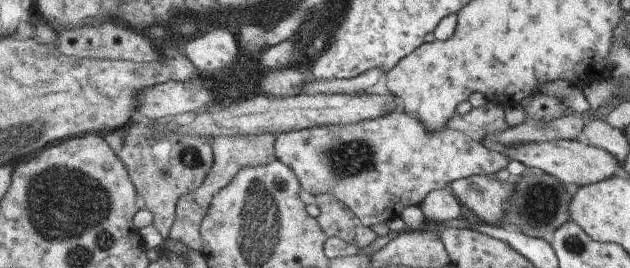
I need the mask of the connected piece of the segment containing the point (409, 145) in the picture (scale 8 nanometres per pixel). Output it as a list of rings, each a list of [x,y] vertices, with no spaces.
[[[403,109],[356,124],[322,125],[280,133],[275,153],[278,160],[294,170],[305,191],[314,196],[324,193],[337,196],[368,228],[400,217],[406,207],[421,205],[433,190],[446,188],[455,180],[472,175],[498,174],[510,162],[505,154],[488,150],[476,138],[458,129],[444,127],[440,131],[429,131],[420,119]]]

